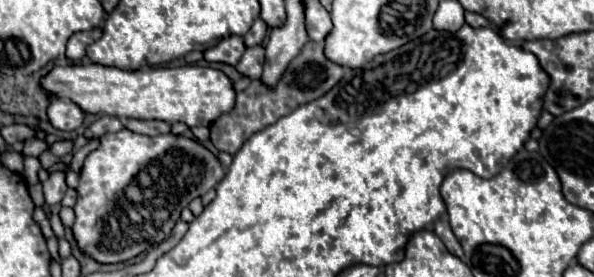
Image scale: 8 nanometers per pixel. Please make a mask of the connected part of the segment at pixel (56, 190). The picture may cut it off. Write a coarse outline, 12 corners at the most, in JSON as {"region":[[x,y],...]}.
{"region":[[52,171],[44,181],[44,199],[48,205],[60,203],[66,193],[66,173]]}

